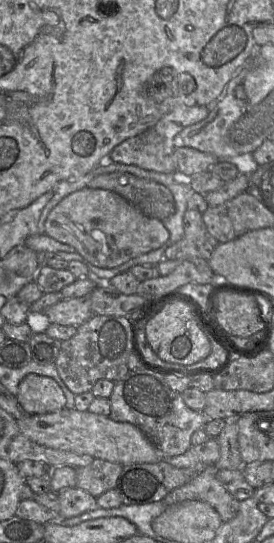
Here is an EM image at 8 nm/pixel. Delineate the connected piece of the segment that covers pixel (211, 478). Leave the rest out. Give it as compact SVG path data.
M214 464L205 466L188 483L168 493L162 501L168 507L189 500L207 502L219 513L223 523L230 521L237 515L240 501L218 481L218 471Z

